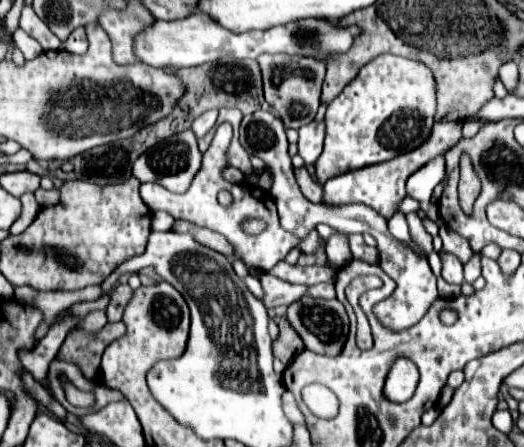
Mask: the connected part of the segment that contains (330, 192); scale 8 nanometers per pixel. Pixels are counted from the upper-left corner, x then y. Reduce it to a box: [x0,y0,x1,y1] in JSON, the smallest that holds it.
[322,122,462,218]

